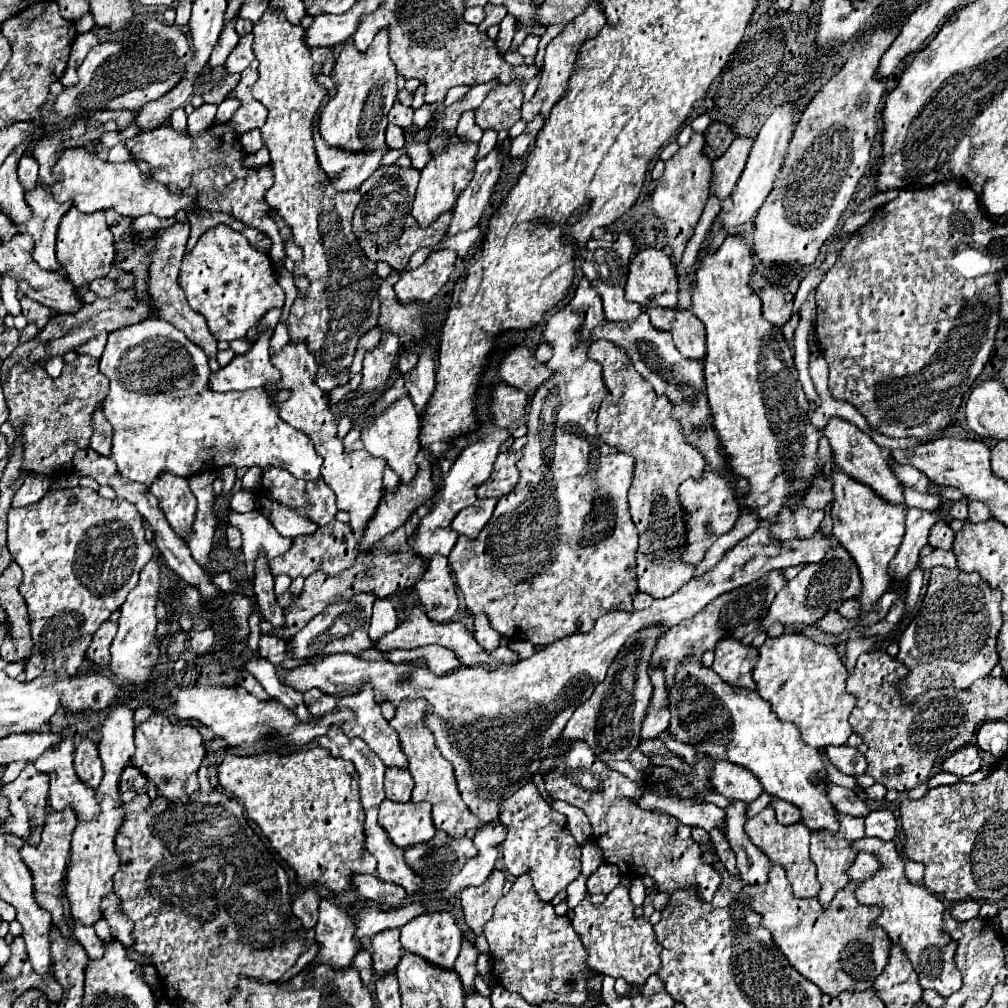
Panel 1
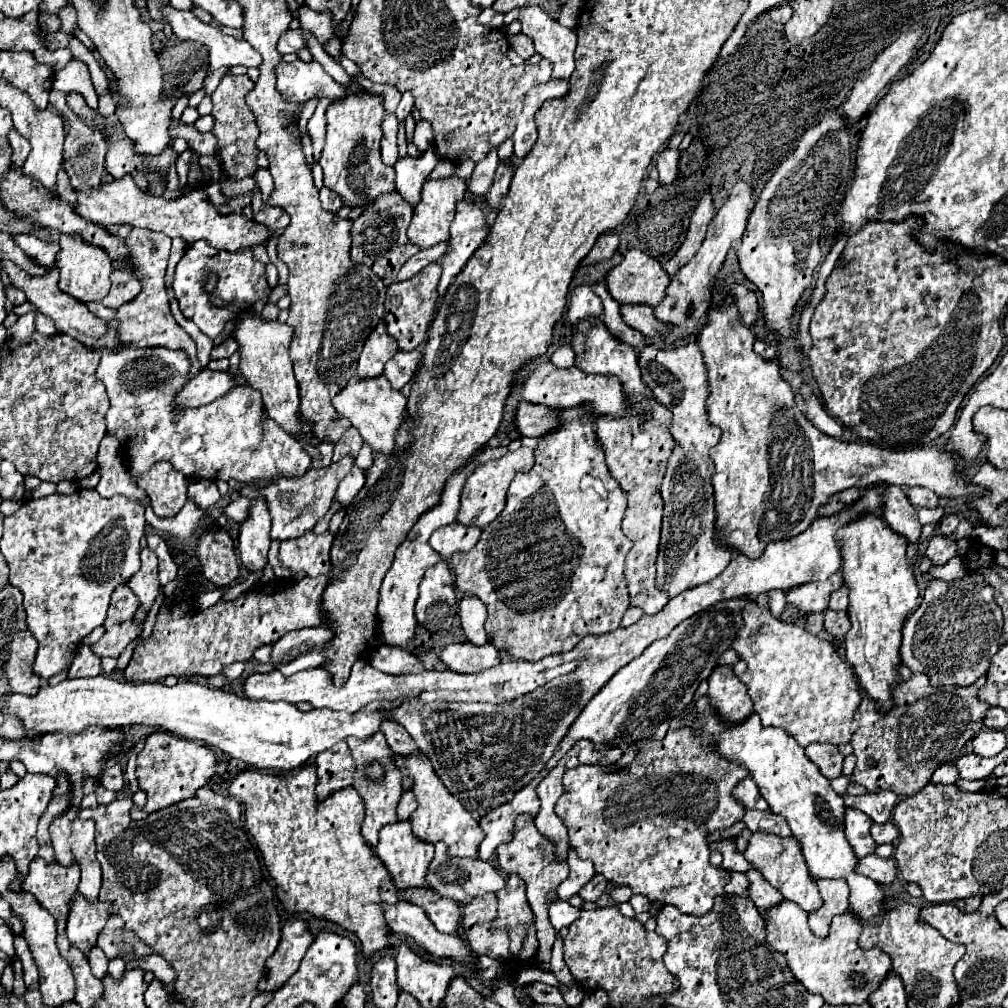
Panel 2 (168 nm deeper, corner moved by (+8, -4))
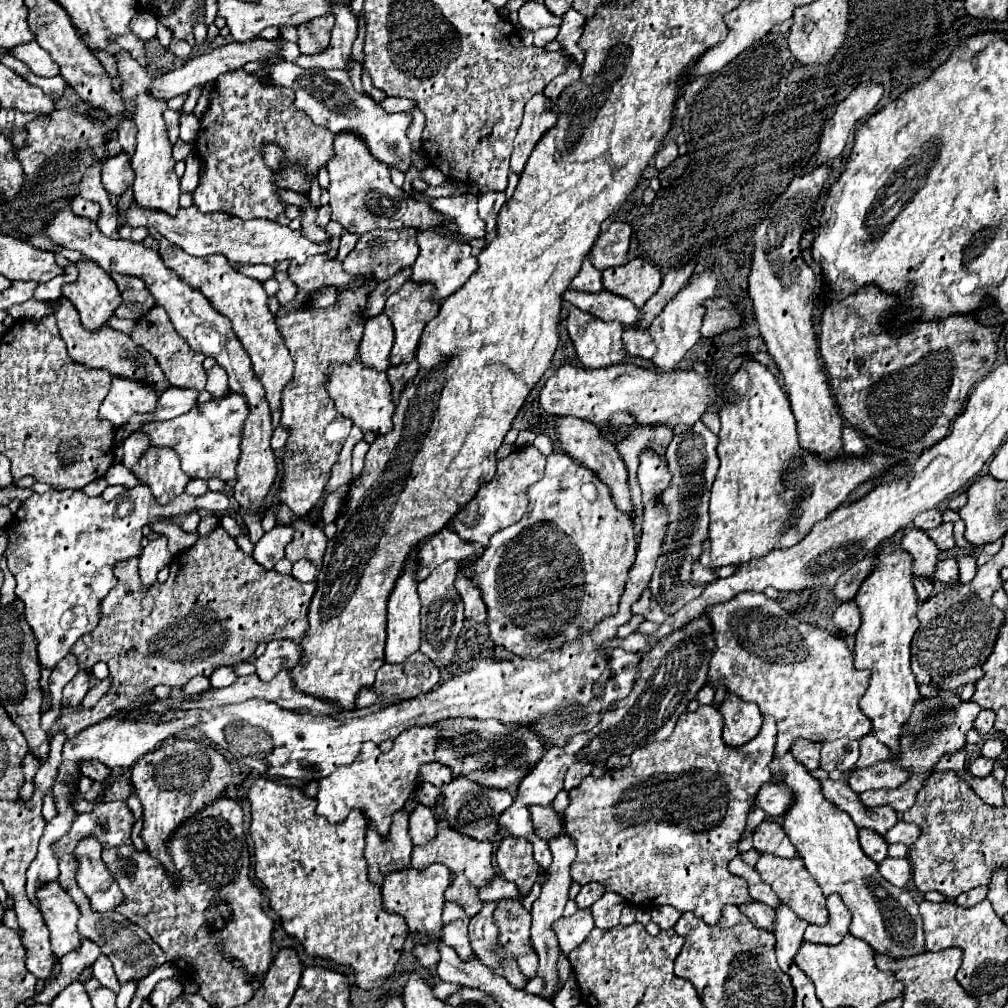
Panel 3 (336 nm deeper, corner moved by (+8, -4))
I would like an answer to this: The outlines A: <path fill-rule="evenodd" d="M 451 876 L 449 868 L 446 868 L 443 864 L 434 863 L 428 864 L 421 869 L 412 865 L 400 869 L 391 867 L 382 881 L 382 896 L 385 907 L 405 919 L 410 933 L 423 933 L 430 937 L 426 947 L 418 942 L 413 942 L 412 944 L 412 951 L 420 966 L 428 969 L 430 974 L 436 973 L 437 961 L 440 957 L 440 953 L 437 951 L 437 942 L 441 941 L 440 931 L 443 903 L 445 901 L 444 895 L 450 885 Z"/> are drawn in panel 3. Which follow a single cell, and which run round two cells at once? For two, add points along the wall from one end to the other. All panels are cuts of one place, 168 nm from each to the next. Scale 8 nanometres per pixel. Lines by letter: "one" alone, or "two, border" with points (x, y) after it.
A: one

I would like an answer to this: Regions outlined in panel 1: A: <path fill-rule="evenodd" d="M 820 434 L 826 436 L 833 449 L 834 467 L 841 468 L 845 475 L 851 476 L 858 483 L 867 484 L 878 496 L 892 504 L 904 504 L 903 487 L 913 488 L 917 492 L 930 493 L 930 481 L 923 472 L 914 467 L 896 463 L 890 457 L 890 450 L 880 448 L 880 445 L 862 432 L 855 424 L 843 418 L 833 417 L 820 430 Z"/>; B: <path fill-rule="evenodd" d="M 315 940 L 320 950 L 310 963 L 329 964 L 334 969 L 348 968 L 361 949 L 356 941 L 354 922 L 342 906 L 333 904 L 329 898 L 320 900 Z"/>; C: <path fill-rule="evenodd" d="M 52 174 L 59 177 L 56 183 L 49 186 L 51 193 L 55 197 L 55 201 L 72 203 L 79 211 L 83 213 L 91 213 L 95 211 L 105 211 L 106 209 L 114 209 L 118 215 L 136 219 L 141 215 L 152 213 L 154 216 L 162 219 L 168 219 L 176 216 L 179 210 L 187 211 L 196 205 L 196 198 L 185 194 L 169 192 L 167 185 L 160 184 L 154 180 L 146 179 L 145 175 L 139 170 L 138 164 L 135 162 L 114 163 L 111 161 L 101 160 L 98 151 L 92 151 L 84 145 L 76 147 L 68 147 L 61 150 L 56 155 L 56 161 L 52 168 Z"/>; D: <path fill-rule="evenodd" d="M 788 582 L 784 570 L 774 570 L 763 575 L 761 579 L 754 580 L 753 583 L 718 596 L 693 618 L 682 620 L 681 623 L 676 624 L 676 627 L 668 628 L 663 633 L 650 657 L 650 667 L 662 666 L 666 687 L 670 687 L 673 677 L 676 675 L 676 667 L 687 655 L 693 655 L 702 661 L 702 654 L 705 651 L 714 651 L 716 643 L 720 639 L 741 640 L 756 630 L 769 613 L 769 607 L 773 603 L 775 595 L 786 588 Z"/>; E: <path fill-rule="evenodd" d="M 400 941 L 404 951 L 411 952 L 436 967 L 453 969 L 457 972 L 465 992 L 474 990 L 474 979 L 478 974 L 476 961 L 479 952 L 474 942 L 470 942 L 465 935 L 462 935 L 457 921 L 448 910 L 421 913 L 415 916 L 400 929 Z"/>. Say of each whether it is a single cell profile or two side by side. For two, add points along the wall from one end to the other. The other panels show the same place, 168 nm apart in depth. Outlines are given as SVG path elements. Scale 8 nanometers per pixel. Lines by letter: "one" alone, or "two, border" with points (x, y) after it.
A: two, border (890, 457), (888, 459), (889, 467), (904, 486)
B: one
C: one
D: one
E: two, border (462, 935), (458, 954), (452, 968)

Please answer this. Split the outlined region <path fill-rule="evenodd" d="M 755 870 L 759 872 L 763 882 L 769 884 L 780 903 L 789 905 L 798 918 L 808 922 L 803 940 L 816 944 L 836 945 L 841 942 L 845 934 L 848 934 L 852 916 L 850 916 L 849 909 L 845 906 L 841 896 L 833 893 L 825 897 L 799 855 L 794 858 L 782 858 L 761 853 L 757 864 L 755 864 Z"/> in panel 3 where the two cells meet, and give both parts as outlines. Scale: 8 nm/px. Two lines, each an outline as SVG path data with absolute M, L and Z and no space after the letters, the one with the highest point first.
M761 853L755 870L759 872L761 879L775 892L780 903L789 905L798 918L806 920L811 924L823 925L828 922L828 910L826 908L826 897L818 887L817 882L810 876L803 859L798 856L794 858L782 858L768 853Z
M836 893L826 897L828 922L823 925L808 923L803 940L816 944L836 945L843 936L848 934L849 923L852 918L841 896Z

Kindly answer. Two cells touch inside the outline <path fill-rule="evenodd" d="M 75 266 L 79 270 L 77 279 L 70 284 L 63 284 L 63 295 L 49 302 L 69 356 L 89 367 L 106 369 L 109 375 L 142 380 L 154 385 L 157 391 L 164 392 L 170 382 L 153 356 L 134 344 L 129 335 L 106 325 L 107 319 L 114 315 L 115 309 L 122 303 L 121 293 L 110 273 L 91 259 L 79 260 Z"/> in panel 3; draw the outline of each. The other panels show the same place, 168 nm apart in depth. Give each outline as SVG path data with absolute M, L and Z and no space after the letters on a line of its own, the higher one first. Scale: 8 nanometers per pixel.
M91 259L75 262L79 270L77 279L61 287L63 295L71 301L79 312L85 328L95 330L106 325L122 303L121 293L111 278L97 262Z
M65 295L59 299L49 302L52 308L52 316L55 316L56 324L59 327L61 339L64 340L69 356L92 368L103 368L109 371L109 375L123 376L145 381L154 385L157 391L164 392L170 386L161 367L153 359L153 356L146 352L141 346L134 344L129 335L115 330L108 325L100 326L95 330L89 330L82 324L75 306Z

